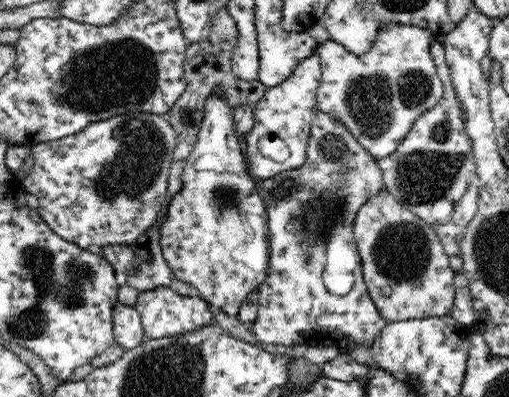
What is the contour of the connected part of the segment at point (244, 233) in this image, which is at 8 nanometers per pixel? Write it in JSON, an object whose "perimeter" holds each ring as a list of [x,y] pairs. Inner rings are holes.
{"perimeter":[[[212,96],[206,101],[198,141],[184,161],[182,187],[169,201],[167,216],[160,224],[159,242],[175,279],[192,284],[210,307],[220,307],[224,313],[237,317],[243,301],[252,291],[258,290],[267,276],[269,229],[267,211],[242,155],[232,113],[224,96]]]}

